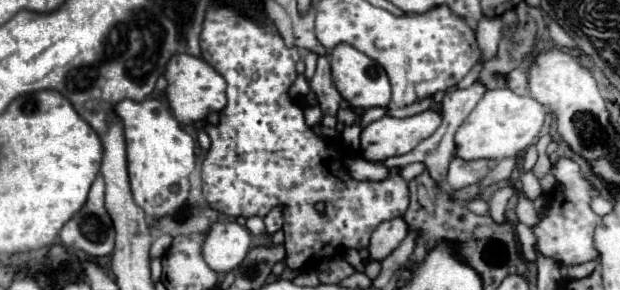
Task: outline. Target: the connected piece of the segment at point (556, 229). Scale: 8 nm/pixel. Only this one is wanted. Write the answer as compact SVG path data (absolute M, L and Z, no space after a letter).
M558 158L552 164L550 174L556 178L556 186L544 194L546 200L544 216L536 226L530 226L530 230L536 236L536 250L542 256L548 256L558 264L566 264L566 266L584 264L588 260L598 258L598 250L594 246L594 230L602 222L602 216L594 214L590 202L600 192L594 188L590 180L582 176L580 164L572 158Z

